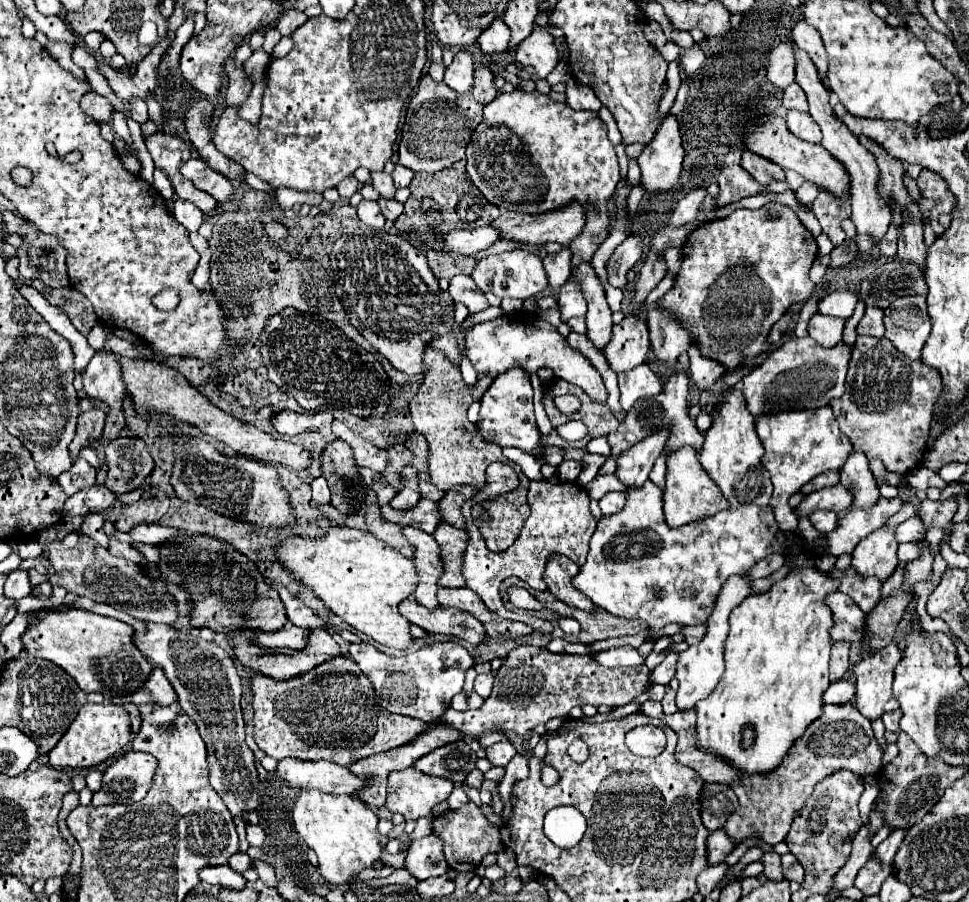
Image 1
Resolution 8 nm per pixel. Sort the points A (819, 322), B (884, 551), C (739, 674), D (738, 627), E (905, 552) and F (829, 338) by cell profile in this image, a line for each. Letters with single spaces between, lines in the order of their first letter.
A F
B
C D
E

